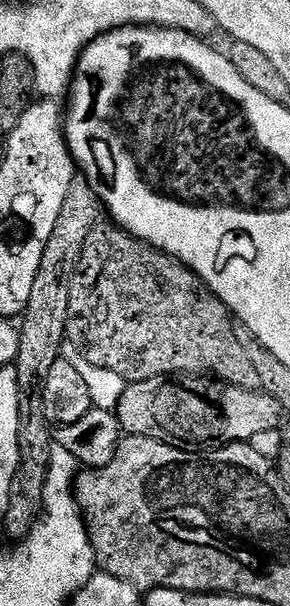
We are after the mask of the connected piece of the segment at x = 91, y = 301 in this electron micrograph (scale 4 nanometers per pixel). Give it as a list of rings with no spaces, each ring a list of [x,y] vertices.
[[[97,225],[90,235],[86,237],[81,260],[78,261],[78,267],[74,269],[69,291],[67,342],[73,343],[82,353],[82,357],[86,357],[86,361],[90,361],[90,365],[94,365],[98,369],[111,369],[114,373],[118,373],[118,377],[124,379],[125,384],[146,381],[150,377],[158,377],[159,375],[180,377],[183,376],[180,375],[183,371],[192,371],[188,373],[196,377],[211,377],[235,387],[259,388],[258,373],[254,373],[254,365],[250,361],[250,357],[246,357],[246,349],[242,349],[242,345],[238,341],[234,319],[228,310],[228,306],[182,261],[170,257],[165,251],[160,251],[156,247],[150,246],[146,241],[134,237],[129,231],[123,231],[123,229],[115,225],[107,226]]]

